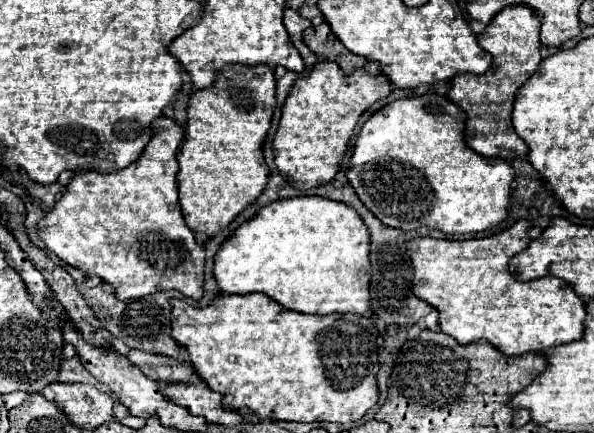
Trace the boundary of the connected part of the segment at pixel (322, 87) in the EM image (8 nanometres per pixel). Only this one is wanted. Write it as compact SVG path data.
M328 60L316 62L306 76L300 76L294 82L282 108L282 118L272 142L274 164L280 174L298 190L332 180L336 170L340 170L340 160L360 114L374 102L386 98L390 90L392 84L384 74L380 74L380 66L376 62L368 62L352 74L344 74Z

